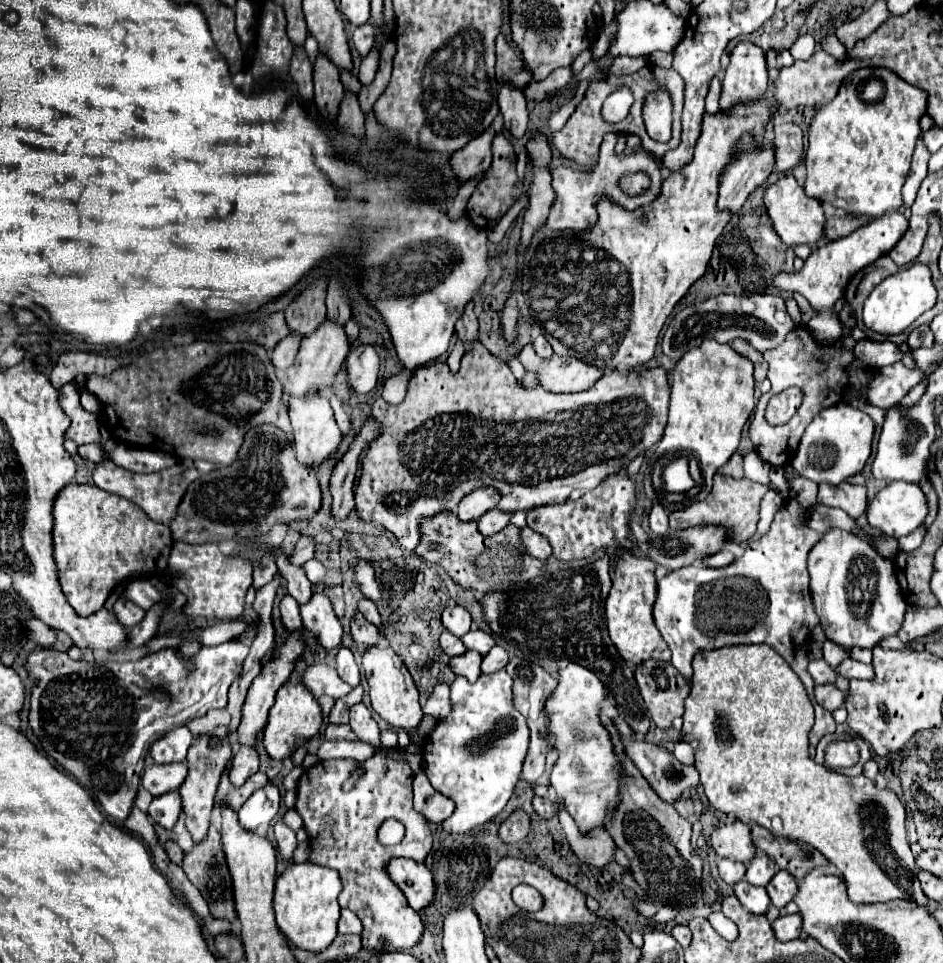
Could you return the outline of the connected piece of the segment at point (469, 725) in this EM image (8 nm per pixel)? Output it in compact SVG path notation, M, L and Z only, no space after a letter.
M506 670L480 674L474 684L456 676L450 684L452 712L436 724L422 744L424 772L432 788L454 800L454 814L442 822L450 834L462 834L492 820L512 796L528 754L530 730L512 704L512 678Z

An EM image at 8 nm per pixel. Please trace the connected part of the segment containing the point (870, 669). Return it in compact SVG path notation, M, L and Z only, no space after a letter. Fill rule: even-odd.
M846 658L846 660L840 664L838 672L840 672L842 676L846 676L848 680L850 680L850 678L862 678L862 680L872 680L872 678L874 678L874 666L872 666L872 664L858 662L858 660L854 660L854 658Z

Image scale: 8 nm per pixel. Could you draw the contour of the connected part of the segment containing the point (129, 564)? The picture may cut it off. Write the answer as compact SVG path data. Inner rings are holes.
M68 484L54 500L54 562L60 588L78 616L90 616L132 576L162 572L172 546L170 528L150 520L134 502L100 490L94 484ZM150 558L150 564L148 564Z

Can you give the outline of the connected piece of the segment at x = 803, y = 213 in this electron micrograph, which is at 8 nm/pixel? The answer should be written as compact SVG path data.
M786 176L786 178L780 178L778 182L774 182L764 194L764 206L774 224L774 230L778 232L778 236L782 238L784 244L814 246L822 238L824 228L826 228L826 216L822 210L822 202L818 198L806 196L804 188L794 180L794 176Z

